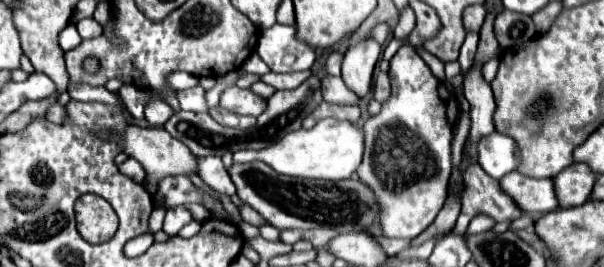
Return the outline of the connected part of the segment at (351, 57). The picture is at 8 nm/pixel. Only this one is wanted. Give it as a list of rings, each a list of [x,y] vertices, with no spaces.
[[[372,38],[362,40],[360,44],[352,46],[344,54],[342,78],[344,78],[346,86],[352,92],[356,92],[358,96],[368,94],[370,82],[372,82],[372,72],[374,72],[378,58],[380,58],[380,44]]]

